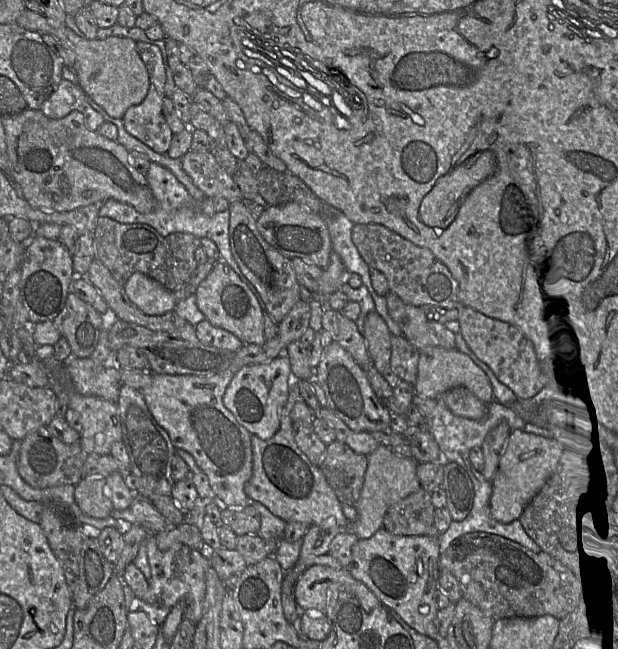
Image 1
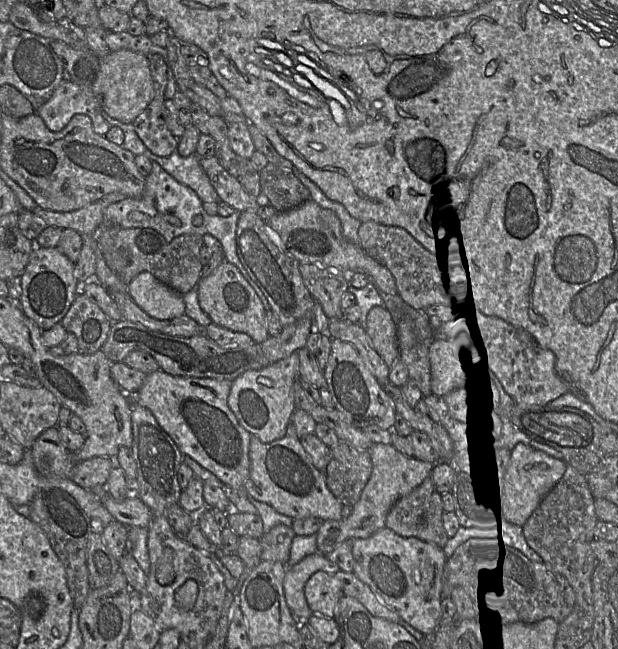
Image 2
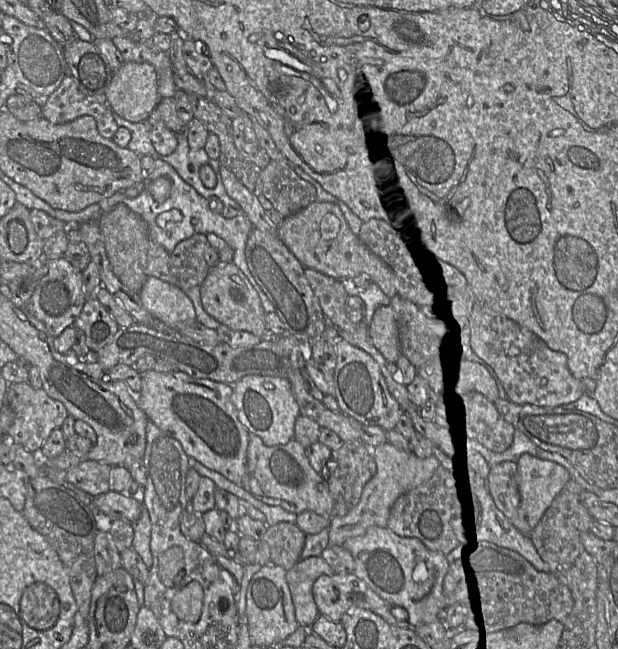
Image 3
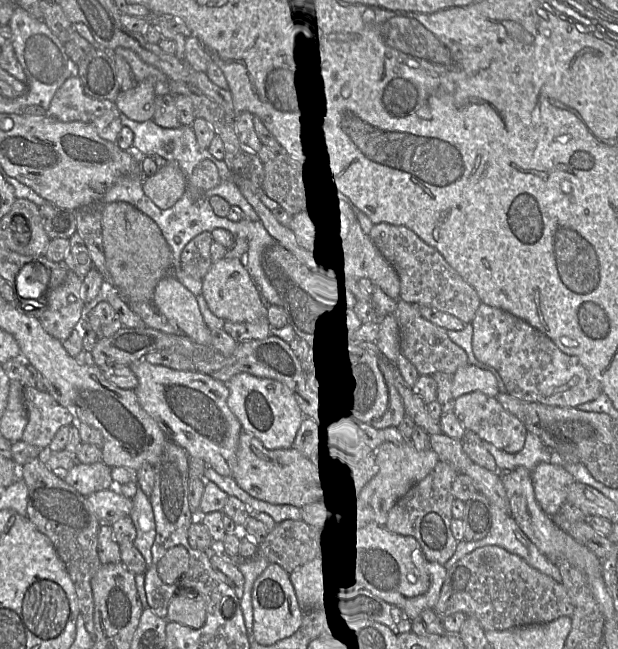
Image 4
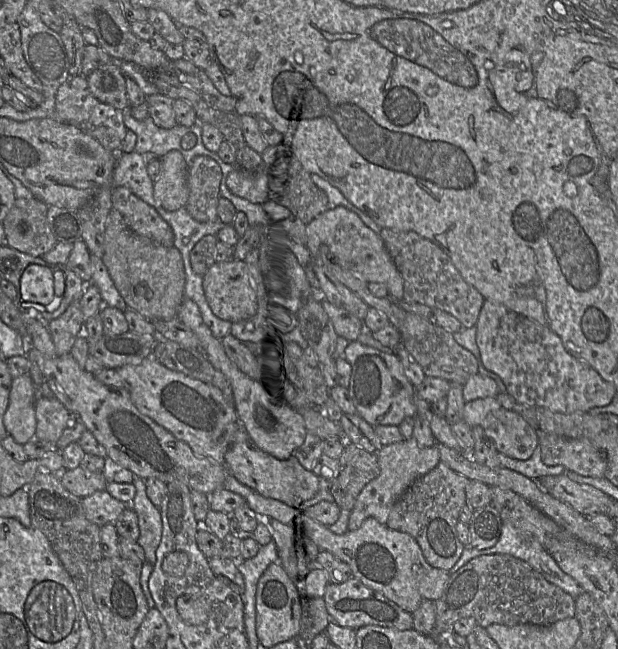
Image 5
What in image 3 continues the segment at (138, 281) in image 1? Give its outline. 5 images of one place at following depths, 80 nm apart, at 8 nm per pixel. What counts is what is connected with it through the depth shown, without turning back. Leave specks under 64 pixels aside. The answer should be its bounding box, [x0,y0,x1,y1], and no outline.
[138,277,196,327]

